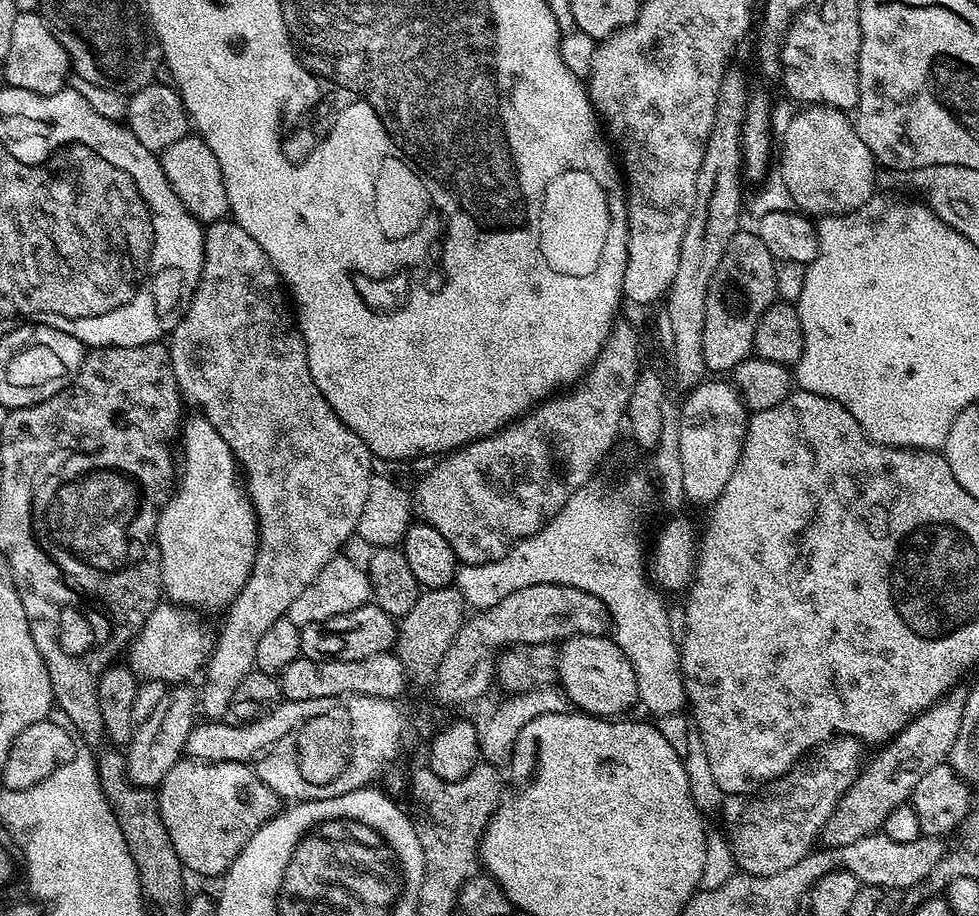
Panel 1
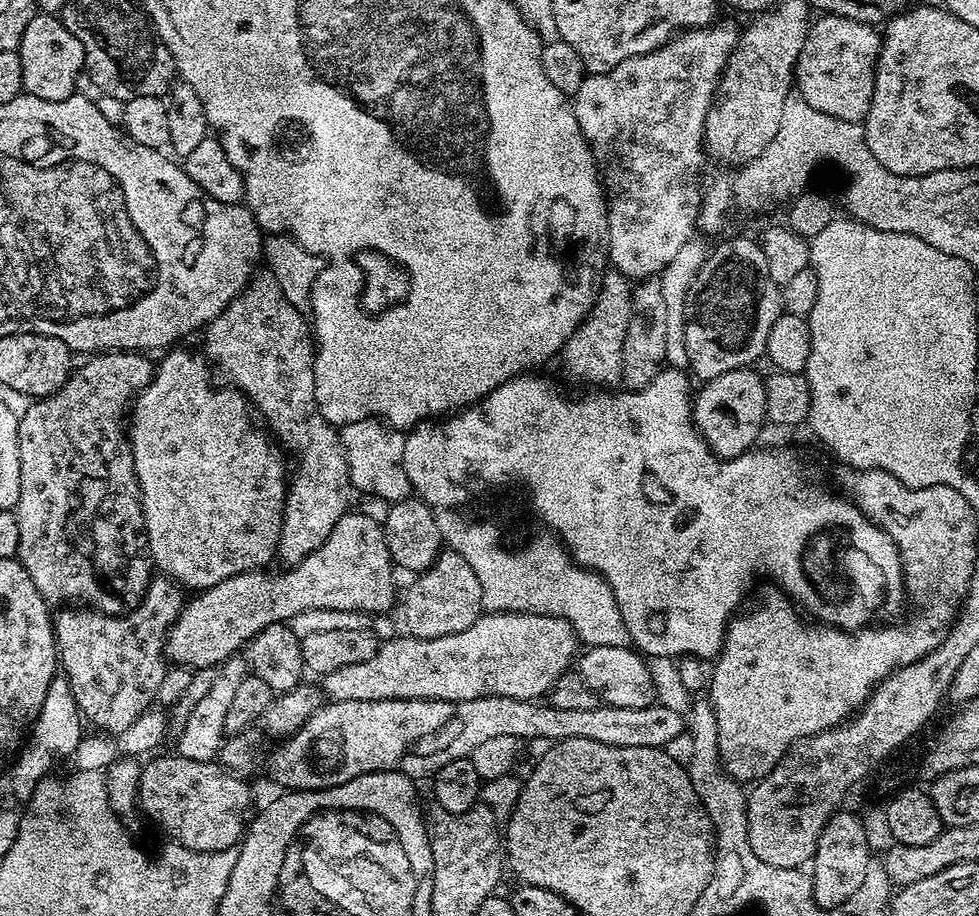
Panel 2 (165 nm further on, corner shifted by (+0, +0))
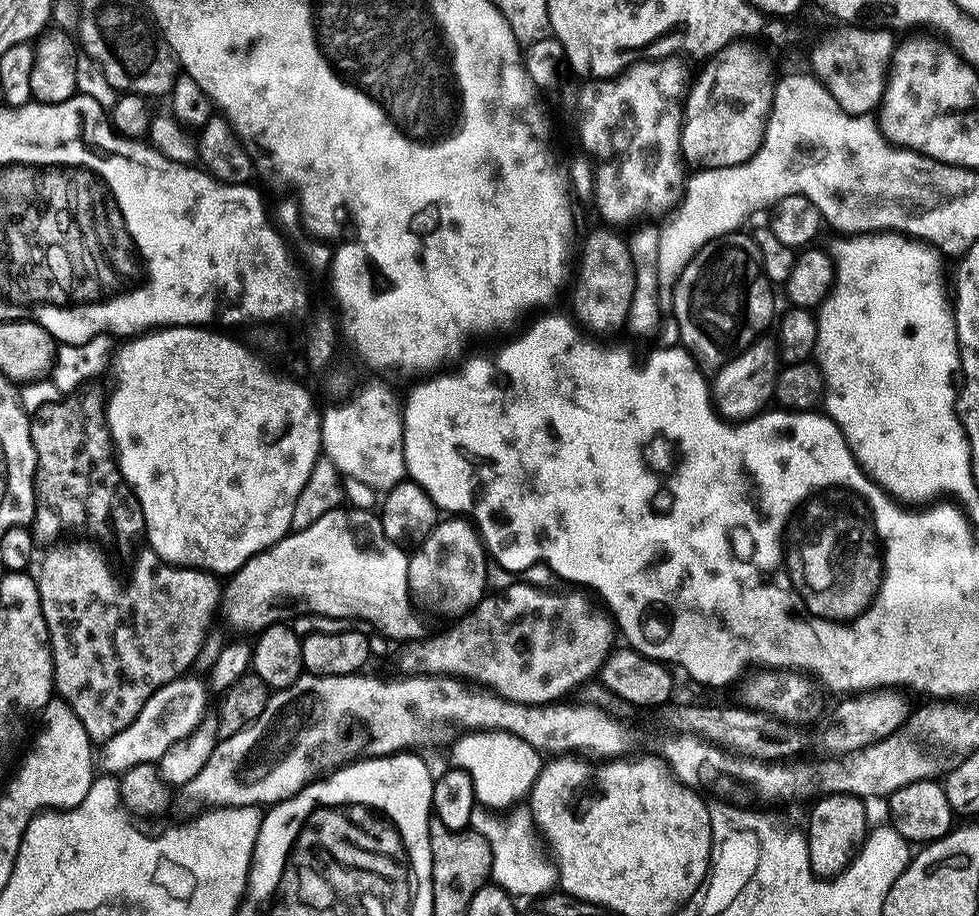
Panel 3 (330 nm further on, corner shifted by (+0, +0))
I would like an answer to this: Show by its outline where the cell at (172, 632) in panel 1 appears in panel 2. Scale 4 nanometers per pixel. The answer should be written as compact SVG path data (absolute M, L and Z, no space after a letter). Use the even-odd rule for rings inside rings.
M345 511L334 530L306 558L297 564L285 567L285 572L272 572L268 570L253 570L243 572L237 576L226 578L212 588L205 588L199 594L187 601L180 616L173 622L168 630L168 640L164 644L167 659L173 665L190 669L216 668L237 655L253 638L266 626L281 622L290 622L298 614L315 608L334 608L343 612L384 612L392 603L397 603L396 580L392 577L394 565L392 555L386 546L386 538L382 524L367 517L362 511Z

